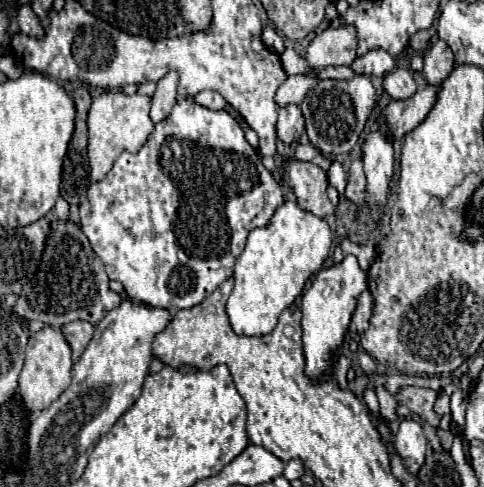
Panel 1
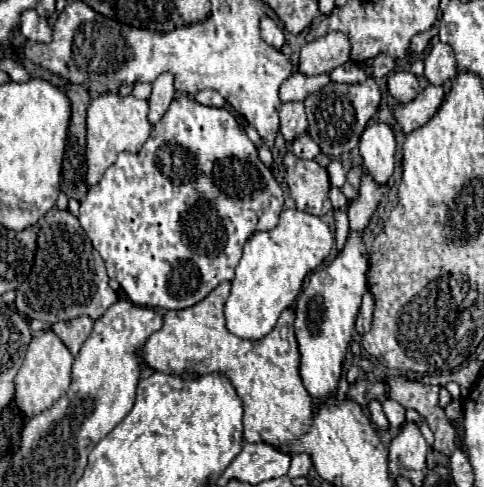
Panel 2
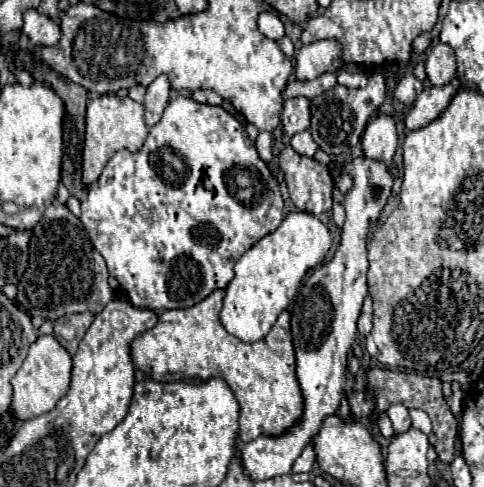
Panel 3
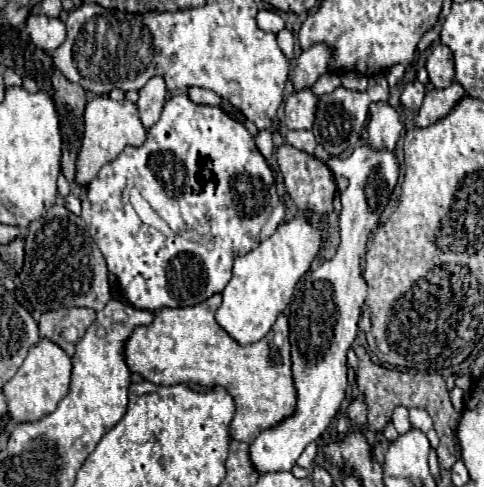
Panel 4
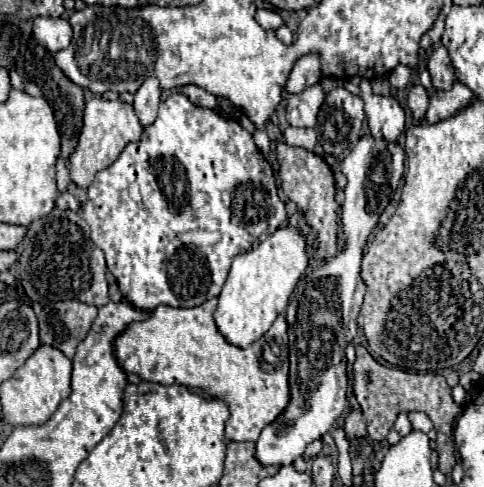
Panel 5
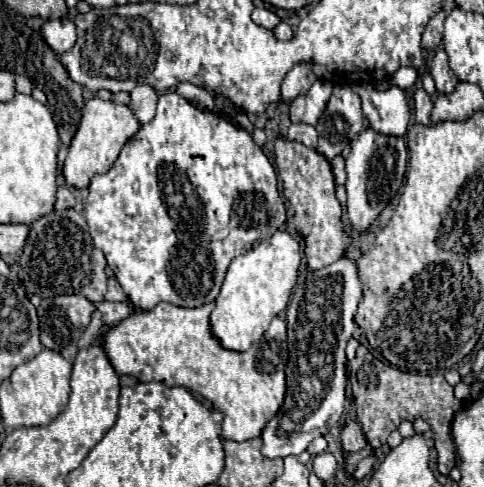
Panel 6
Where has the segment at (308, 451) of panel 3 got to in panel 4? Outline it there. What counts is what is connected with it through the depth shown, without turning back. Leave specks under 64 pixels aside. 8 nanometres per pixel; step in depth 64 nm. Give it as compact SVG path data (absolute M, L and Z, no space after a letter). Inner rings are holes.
M316 442L308 444L308 446L306 446L306 450L300 454L300 458L298 458L298 462L296 462L296 464L298 464L300 468L310 468L310 466L314 464L316 452L318 452L318 444L316 444Z

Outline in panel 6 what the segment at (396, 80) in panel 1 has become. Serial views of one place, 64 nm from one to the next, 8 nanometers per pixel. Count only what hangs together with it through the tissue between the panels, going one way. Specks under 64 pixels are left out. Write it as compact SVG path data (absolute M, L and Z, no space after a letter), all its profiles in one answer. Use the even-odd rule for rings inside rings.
M418 88L418 90L414 92L412 100L414 100L414 116L416 116L416 122L430 126L430 124L432 124L432 120L430 120L432 100L430 100L430 96L426 94L426 90L424 90L424 88Z

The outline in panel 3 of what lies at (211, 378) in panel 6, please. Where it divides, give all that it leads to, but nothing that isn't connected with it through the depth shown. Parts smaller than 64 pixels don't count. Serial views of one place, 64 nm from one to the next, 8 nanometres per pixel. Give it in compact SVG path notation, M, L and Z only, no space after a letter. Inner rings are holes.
M218 288L200 304L184 310L164 310L158 324L132 342L134 366L154 380L170 382L186 378L208 380L222 376L240 402L240 440L256 440L258 434L280 436L304 414L300 384L296 384L296 356L290 334L290 314L282 312L270 334L258 342L244 344L228 334L220 322L226 288Z

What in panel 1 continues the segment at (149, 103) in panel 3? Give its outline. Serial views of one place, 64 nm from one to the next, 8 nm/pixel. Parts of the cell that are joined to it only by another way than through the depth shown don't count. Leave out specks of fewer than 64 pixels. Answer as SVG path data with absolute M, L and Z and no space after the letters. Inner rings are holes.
M168 72L160 82L156 84L156 94L152 96L152 110L150 116L154 122L160 122L172 112L176 104L176 86L178 86L178 72Z

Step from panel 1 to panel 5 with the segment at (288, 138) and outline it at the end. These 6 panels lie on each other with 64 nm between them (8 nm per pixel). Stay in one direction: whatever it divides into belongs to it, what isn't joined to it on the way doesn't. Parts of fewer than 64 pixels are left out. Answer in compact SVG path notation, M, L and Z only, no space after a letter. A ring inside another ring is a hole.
M320 84L310 86L300 94L292 94L288 98L288 106L286 106L288 124L296 126L296 128L314 126L322 102L324 102L324 92L322 92Z

